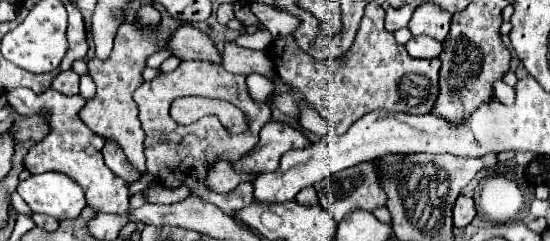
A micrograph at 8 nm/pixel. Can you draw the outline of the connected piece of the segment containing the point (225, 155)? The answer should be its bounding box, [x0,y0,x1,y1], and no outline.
[133,60,271,216]

